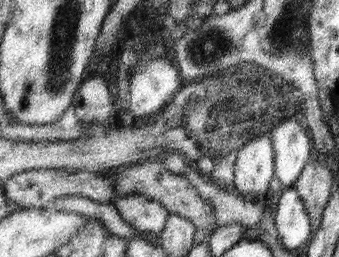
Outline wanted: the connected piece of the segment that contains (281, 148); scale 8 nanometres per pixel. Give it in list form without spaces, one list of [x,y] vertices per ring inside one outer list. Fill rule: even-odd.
[[[296,116],[280,122],[272,133],[275,176],[283,188],[292,186],[302,175],[313,155],[314,143],[308,127]]]

